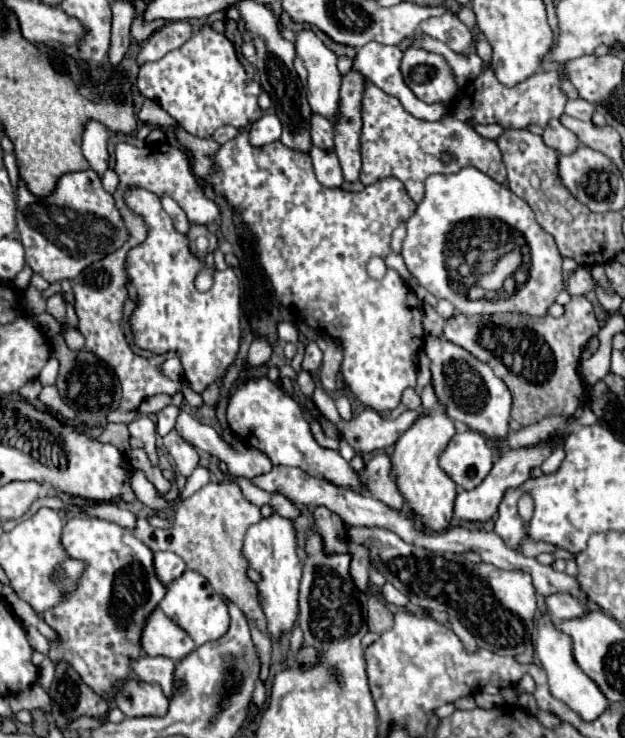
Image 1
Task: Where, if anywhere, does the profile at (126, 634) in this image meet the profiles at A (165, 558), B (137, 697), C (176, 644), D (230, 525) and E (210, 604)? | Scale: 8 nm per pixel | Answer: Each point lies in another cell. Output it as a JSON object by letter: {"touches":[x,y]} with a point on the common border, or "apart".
{"A":{"touches":[155,571]},"B":{"touches":[120,683]},"C":{"touches":[144,627]},"D":{"touches":[143,542]},"E":{"touches":[163,596]}}

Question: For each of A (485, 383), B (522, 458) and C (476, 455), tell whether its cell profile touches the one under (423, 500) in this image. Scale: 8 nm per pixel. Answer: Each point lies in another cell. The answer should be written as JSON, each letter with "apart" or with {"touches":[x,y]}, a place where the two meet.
{"A":{"touches":[446,413]},"B":{"touches":[453,503]},"C":{"touches":[441,467]}}

